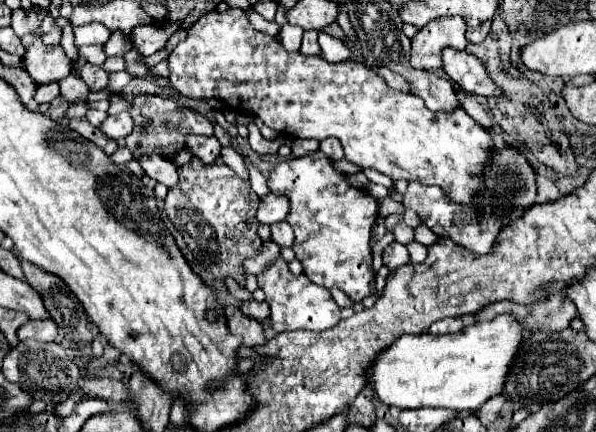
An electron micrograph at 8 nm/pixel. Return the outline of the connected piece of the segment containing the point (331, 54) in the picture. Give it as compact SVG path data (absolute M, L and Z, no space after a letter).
M319 33L319 45L321 45L323 57L325 57L327 61L331 61L331 63L347 61L347 59L351 57L349 47L347 47L343 41L339 41L339 39L335 39L335 37L327 35L327 33Z

